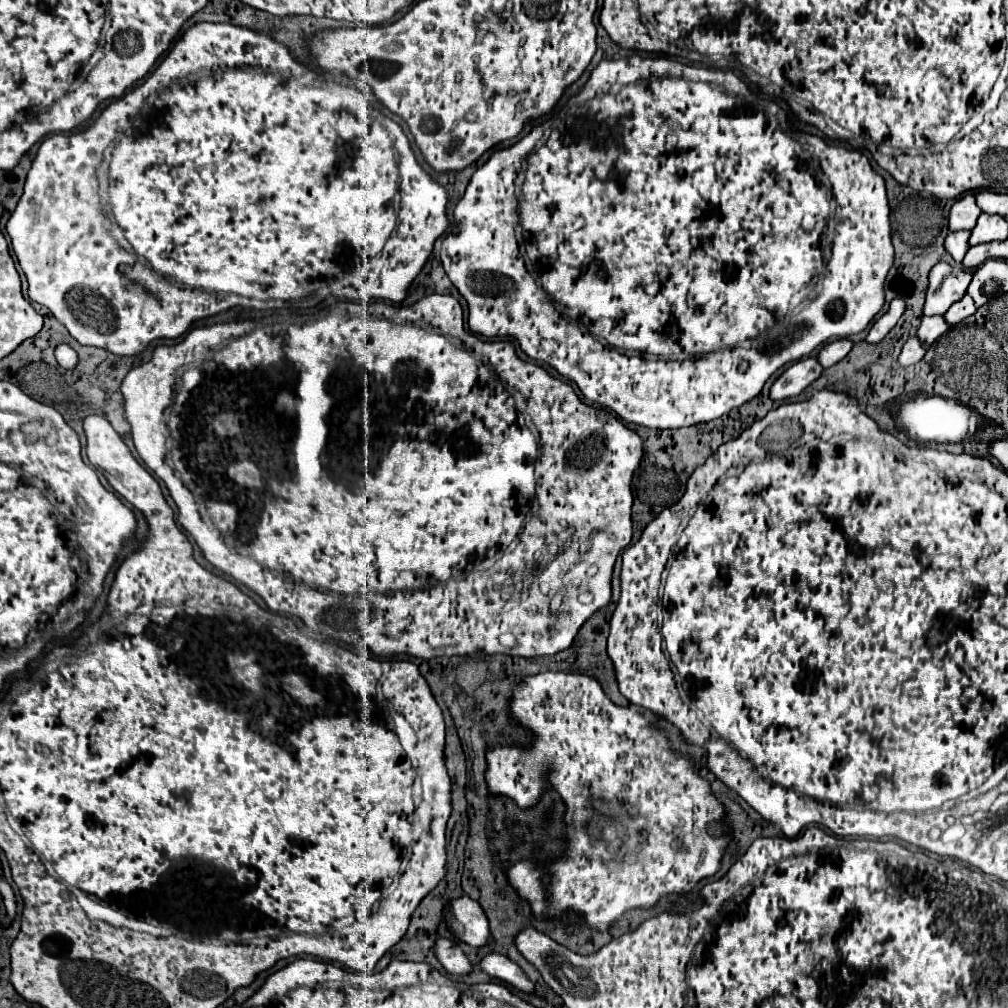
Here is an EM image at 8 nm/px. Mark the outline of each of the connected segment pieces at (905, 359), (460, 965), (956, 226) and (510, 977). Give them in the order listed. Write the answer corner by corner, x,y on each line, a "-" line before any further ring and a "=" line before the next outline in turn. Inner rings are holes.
910,337
906,343
904,343
904,347
902,347
902,353
900,353
900,357
898,357
898,363
900,365
904,365
904,367
908,367
908,365
914,365
914,363
918,363
922,357
924,357
924,347
920,345
920,341
918,341
918,337
=
436,937
434,953
436,953
436,959
442,963
442,967
444,967
448,973
460,975
460,973
468,973
468,971
470,971
470,961
468,961
468,957
462,953
462,949
460,949
452,939
=
966,193
950,209
948,231
970,231
974,227
974,221
978,219
980,213
982,211
978,211
978,205
974,205
974,195
=
488,953
480,961
480,969
486,971
494,979
500,979
504,983
514,985
520,991
526,991
526,993
532,993
534,991
534,983
528,981
528,977
524,975
524,971
516,963
512,963
508,957
504,957
504,955

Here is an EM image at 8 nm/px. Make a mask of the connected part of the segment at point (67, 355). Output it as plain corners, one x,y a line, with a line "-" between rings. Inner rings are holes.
62,343
62,345
56,347
56,361
58,361
60,367
64,367
64,369
74,369
76,363
78,363
78,355
76,355
76,351
74,351
70,345

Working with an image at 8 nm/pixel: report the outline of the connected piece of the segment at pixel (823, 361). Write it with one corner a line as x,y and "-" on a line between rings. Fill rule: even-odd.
836,339
836,341
826,343
826,345
820,349
820,353
818,353
820,365
822,365
822,367
832,367
832,365
836,365
838,361
842,361
842,359
850,353
852,345
854,345
854,343
852,343
850,339

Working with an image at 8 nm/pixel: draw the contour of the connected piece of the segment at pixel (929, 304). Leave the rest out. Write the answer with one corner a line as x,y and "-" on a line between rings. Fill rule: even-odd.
948,263
934,265
928,275
924,315
944,315
952,303
964,297
970,277
972,271
964,271
962,267
952,267

